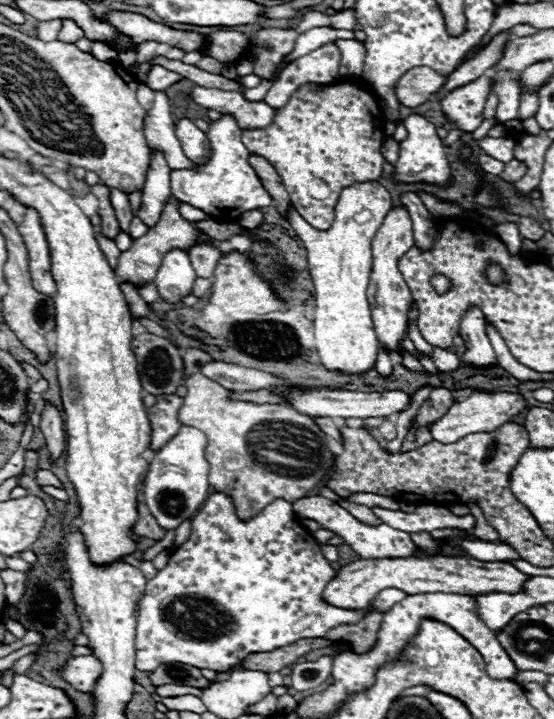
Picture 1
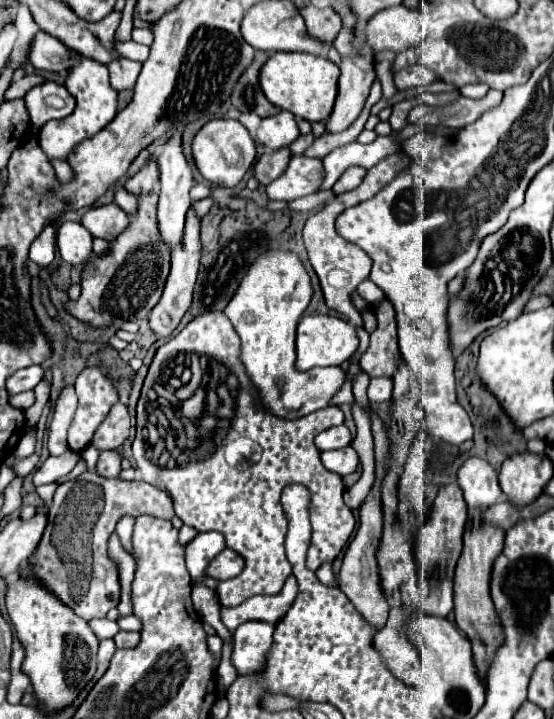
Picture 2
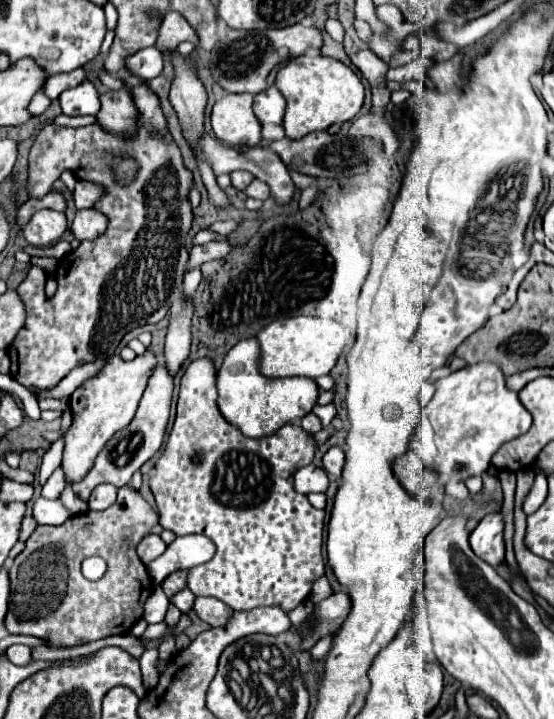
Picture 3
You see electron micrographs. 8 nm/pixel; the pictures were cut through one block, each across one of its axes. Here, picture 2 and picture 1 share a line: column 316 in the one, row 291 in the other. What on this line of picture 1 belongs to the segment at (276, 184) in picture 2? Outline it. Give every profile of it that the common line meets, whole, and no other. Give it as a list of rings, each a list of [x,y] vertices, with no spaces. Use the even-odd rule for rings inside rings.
[[[172,248],[170,252],[166,252],[164,262],[160,264],[154,278],[160,296],[168,302],[180,302],[186,294],[190,294],[194,280],[196,272],[190,264],[190,258],[180,248]]]

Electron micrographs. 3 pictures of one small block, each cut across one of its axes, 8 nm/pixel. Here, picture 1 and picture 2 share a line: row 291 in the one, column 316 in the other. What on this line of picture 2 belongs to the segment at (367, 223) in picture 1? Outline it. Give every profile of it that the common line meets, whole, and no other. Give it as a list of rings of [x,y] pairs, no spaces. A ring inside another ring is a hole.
[[[316,314],[316,316],[304,316],[298,324],[296,332],[296,370],[306,372],[314,366],[338,366],[346,362],[358,348],[358,336],[356,328],[330,314]]]

